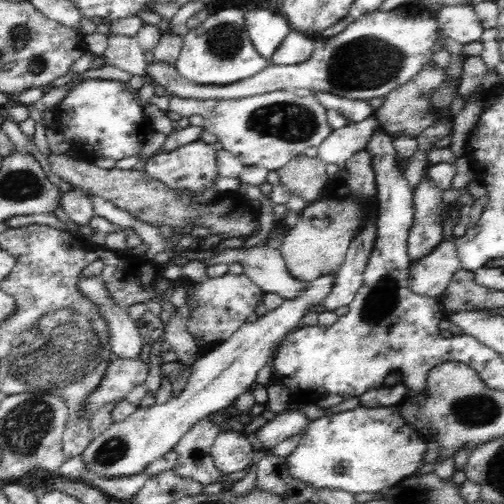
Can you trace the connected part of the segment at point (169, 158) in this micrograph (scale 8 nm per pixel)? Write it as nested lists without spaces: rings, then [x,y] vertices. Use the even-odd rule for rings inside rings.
[[[200,139],[174,150],[174,152],[152,156],[149,158],[144,172],[172,190],[186,189],[200,194],[206,188],[213,187],[214,179],[218,177],[217,154],[218,150],[214,148],[214,144],[206,144]]]

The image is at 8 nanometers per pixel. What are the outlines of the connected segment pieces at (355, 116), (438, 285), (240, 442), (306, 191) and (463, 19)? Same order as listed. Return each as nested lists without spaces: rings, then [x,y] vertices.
[[[315,92],[315,98],[327,110],[340,112],[349,124],[358,124],[368,116],[375,115],[375,110],[366,100],[351,100],[330,92]]]
[[[443,239],[430,254],[410,263],[409,287],[412,291],[438,298],[446,290],[453,274],[461,268],[456,240]]]
[[[240,431],[219,432],[211,446],[211,455],[216,468],[224,474],[244,471],[254,456],[251,437]]]
[[[298,156],[276,172],[280,177],[279,182],[294,195],[304,198],[308,204],[310,200],[316,201],[328,182],[326,164],[317,157]]]
[[[444,5],[436,15],[441,36],[463,45],[478,41],[484,30],[472,5]]]

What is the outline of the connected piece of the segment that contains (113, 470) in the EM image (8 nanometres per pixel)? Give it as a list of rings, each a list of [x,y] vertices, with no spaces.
[[[338,269],[310,281],[306,290],[300,292],[300,296],[292,300],[283,300],[278,308],[268,310],[255,322],[243,324],[228,337],[228,340],[207,349],[191,365],[192,372],[185,389],[177,397],[172,397],[163,404],[140,406],[128,418],[113,422],[108,430],[96,436],[82,452],[88,469],[106,479],[127,478],[142,473],[150,462],[173,450],[182,435],[198,420],[234,404],[240,394],[249,390],[260,370],[272,359],[273,349],[279,340],[287,332],[300,327],[305,312],[313,304],[321,304],[328,296],[334,286]]]

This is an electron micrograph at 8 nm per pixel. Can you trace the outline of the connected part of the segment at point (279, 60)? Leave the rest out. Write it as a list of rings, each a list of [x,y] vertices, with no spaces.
[[[290,30],[272,55],[271,62],[279,65],[294,65],[308,60],[314,52],[315,42],[296,30]]]

